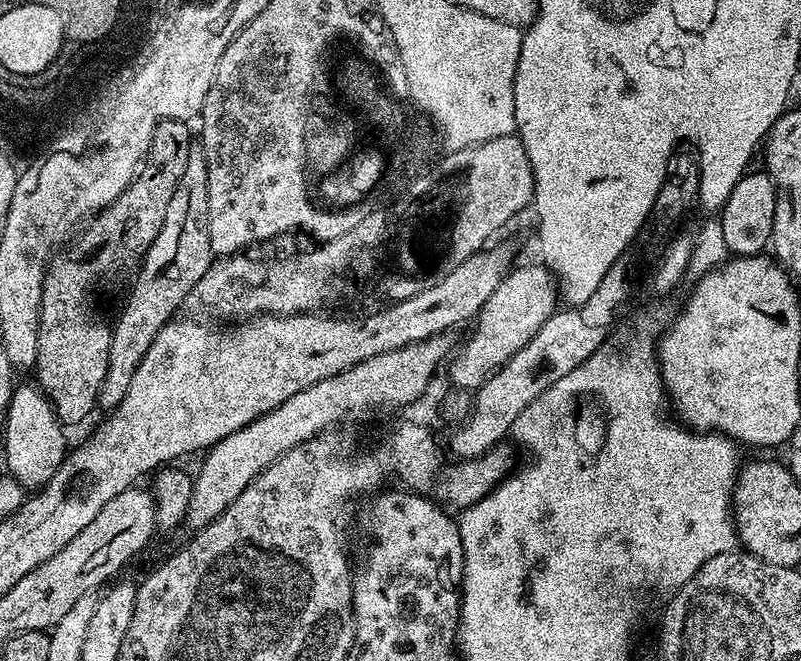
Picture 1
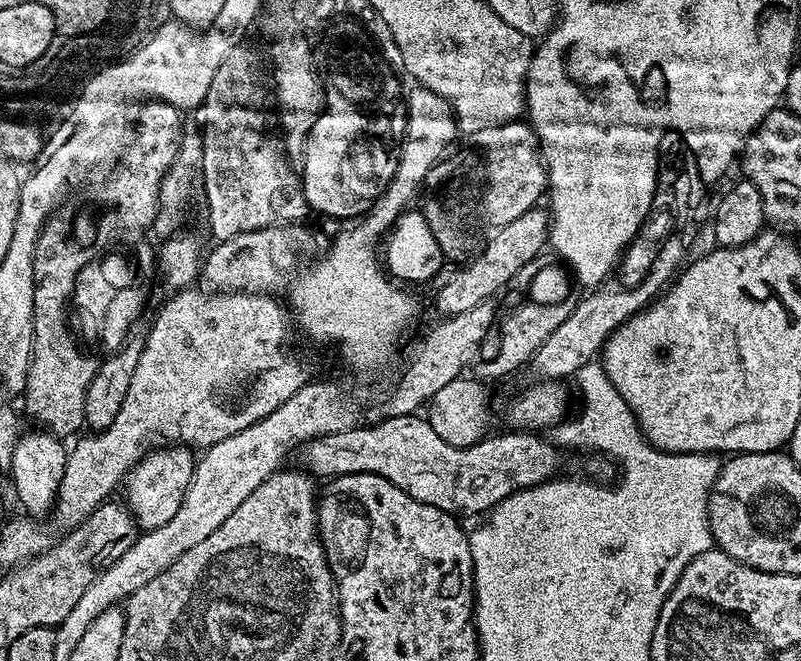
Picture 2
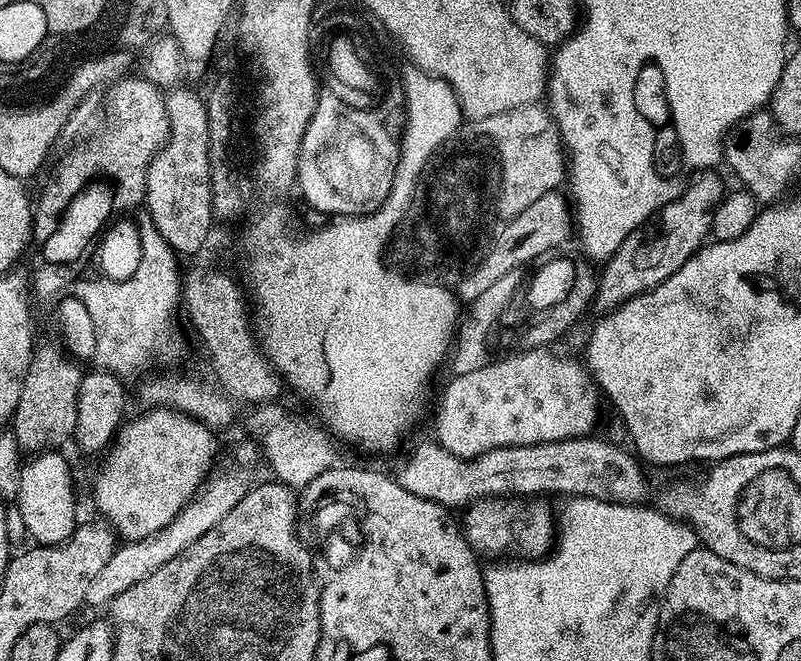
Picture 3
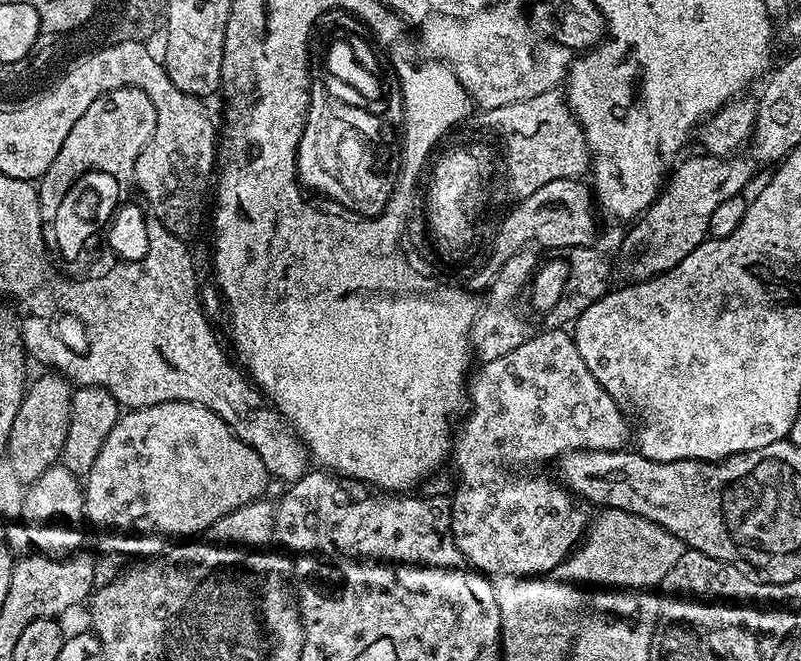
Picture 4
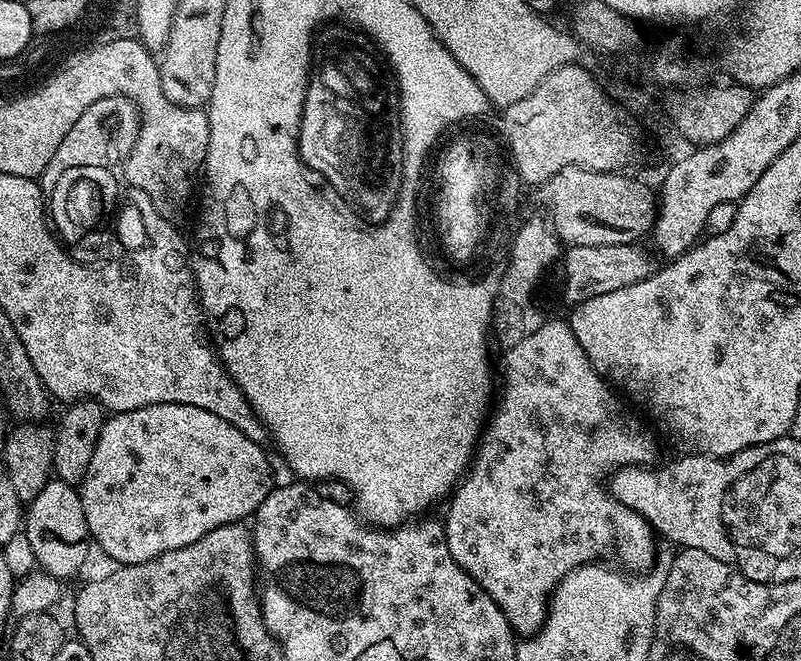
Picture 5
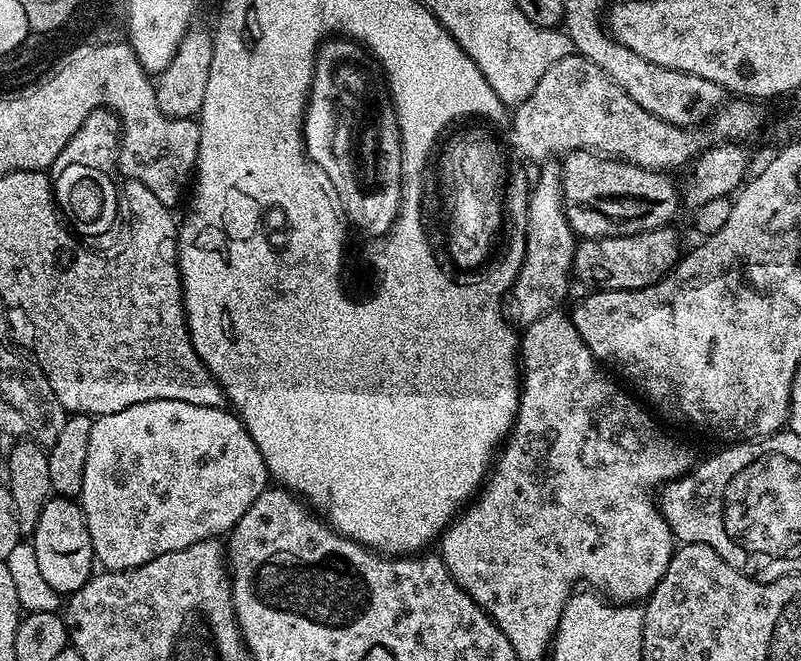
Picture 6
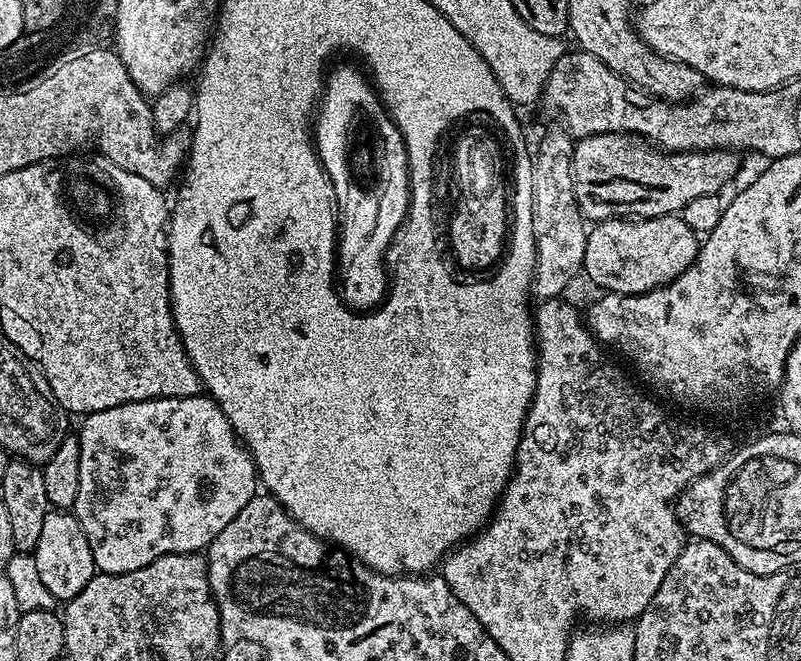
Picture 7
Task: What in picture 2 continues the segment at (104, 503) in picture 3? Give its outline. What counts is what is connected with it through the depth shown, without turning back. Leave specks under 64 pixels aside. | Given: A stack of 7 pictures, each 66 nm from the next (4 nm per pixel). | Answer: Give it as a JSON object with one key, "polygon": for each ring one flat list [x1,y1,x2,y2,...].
{"polygon":[[184,446,154,448,145,452,144,457,128,472,122,485,122,493,124,492,125,496,123,499,141,529,166,526,166,522,174,518,178,506,182,506,182,498,186,494,186,486,190,486,194,467,194,456,191,454,193,455]]}

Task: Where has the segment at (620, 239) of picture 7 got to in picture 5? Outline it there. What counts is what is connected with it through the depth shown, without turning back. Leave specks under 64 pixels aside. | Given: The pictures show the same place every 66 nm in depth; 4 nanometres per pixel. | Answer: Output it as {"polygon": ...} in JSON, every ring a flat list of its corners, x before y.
{"polygon":[[636,242,610,246,571,245,562,256,564,300,568,306,578,305,598,294,610,294,610,290,622,290,622,286,634,286,634,282,642,282,642,278,652,275,654,263,648,257,647,250,638,245]]}

